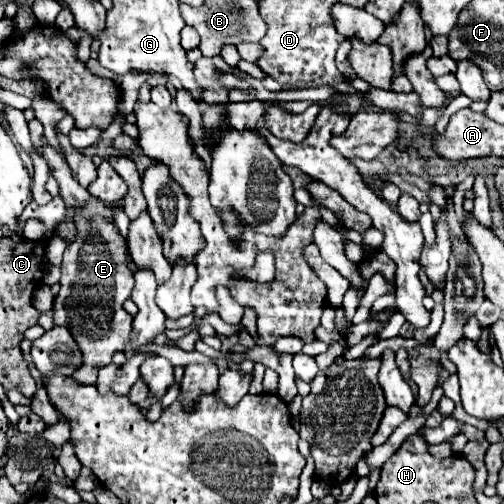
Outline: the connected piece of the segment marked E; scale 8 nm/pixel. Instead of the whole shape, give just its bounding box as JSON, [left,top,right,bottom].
[54,220,134,384]

